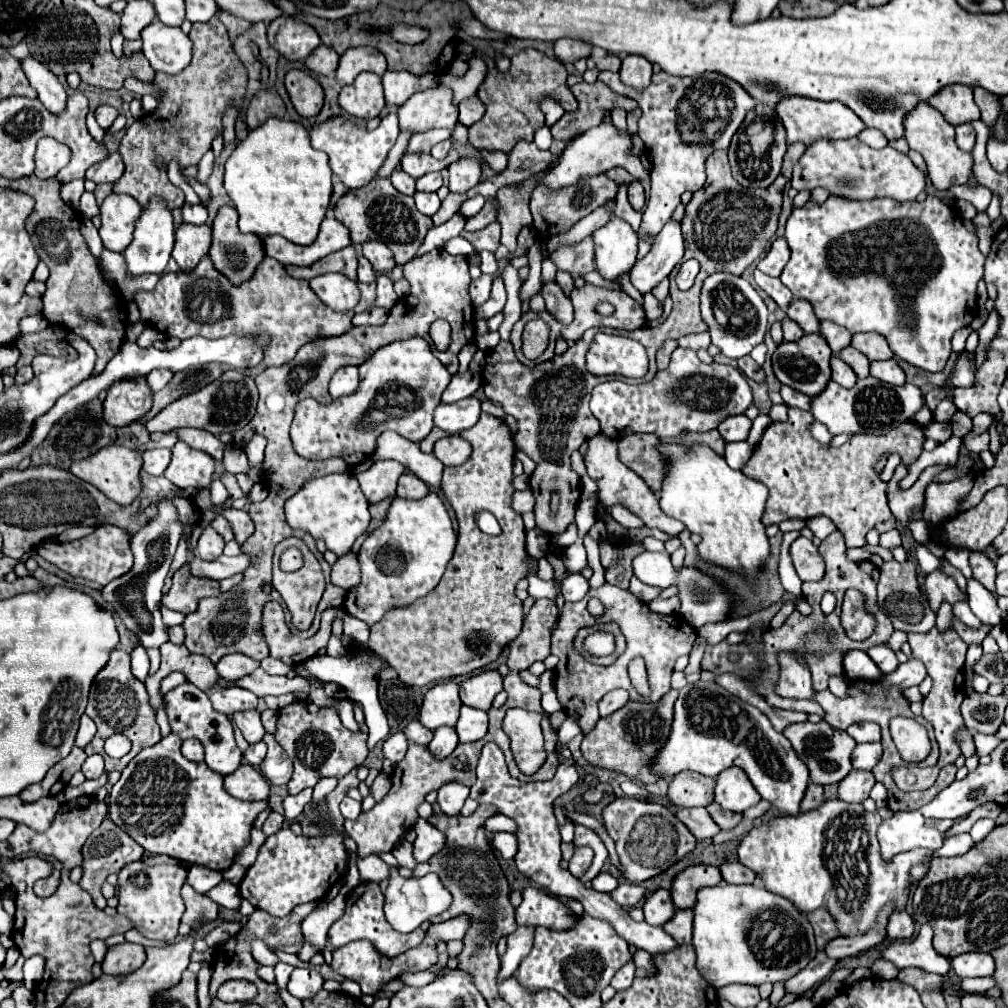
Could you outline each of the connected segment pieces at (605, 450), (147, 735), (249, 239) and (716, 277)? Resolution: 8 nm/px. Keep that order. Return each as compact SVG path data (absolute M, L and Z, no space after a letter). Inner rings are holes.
M596 434L594 438L588 440L588 452L584 456L586 468L588 468L588 476L598 484L598 496L600 496L600 504L610 508L612 504L622 504L626 506L630 512L634 512L636 516L642 518L642 522L648 528L658 528L666 534L680 534L680 530L684 528L682 522L666 516L662 512L662 508L658 506L658 500L654 498L654 492L644 484L644 480L640 476L636 476L636 472L628 470L620 458L618 458L618 442L604 436L604 434Z
M112 650L110 652L110 660L106 662L106 666L96 674L92 686L90 686L90 694L88 694L88 706L86 706L86 714L96 722L98 732L92 738L92 742L84 748L84 752L88 756L92 754L102 754L102 742L112 736L112 734L124 734L130 742L132 742L132 750L122 756L120 760L106 760L106 770L118 770L122 772L126 768L126 764L144 748L156 744L162 736L160 736L160 728L156 724L154 718L154 710L148 704L148 694L144 684L132 674L130 670L130 654L124 650Z
M222 206L218 210L218 216L214 218L214 224L212 224L212 246L208 256L214 262L218 272L224 272L224 276L228 276L234 284L240 284L248 280L248 276L252 276L260 260L264 258L264 244L260 236L242 234L236 222L238 222L238 212L234 206Z
M728 272L710 274L704 280L700 292L700 312L702 320L708 324L708 332L712 336L712 344L720 348L720 352L728 358L740 358L750 354L750 350L764 340L768 328L768 310L758 292L750 286L742 276L734 276Z

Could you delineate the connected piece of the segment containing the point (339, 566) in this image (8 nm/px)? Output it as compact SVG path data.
M348 552L346 556L340 556L336 564L332 566L332 584L350 590L360 584L360 564L354 552Z

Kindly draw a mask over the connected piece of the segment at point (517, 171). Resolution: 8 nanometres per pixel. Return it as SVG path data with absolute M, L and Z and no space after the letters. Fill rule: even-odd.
M520 140L514 150L508 156L508 168L502 174L496 174L476 186L476 192L480 192L484 198L490 198L500 188L510 184L520 184L528 180L528 176L546 170L552 164L552 154L548 150L540 150L534 142Z

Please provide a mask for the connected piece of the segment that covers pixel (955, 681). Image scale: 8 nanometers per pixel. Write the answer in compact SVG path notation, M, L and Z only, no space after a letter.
M932 628L926 634L908 634L908 644L912 646L914 658L920 658L926 664L928 674L934 680L932 690L924 696L924 712L922 716L934 726L936 742L940 746L940 758L938 758L938 768L946 764L954 764L956 758L960 756L960 746L956 740L956 732L964 728L964 720L960 716L960 704L964 700L964 656L968 646L962 642L962 638L954 630L938 632Z

